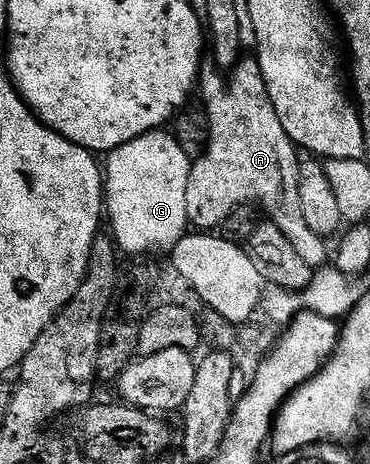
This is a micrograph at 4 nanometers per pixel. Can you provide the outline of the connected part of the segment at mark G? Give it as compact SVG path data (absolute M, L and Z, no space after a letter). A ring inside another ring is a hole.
M162 129L150 130L148 134L121 144L116 150L110 151L106 158L105 214L108 219L111 217L110 233L116 247L127 256L159 256L162 250L174 251L189 226L185 192L189 192L189 176L193 165L193 159L185 156L174 133L164 132Z

